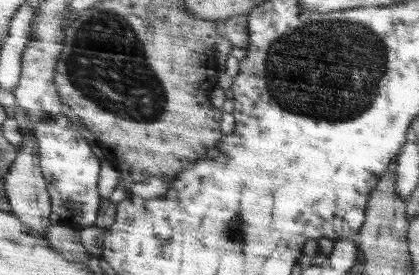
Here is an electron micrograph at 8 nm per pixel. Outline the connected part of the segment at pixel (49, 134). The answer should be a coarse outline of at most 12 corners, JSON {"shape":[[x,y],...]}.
{"shape":[[64,116],[34,129],[51,225],[98,217],[100,161]]}

